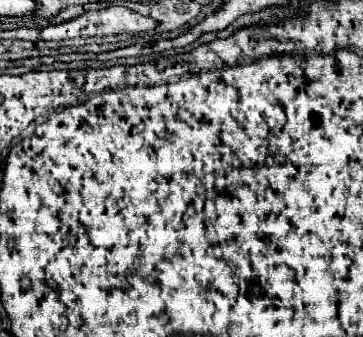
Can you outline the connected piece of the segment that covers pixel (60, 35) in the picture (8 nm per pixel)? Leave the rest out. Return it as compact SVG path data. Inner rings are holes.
M68 20L56 26L46 26L46 28L36 28L36 34L42 34L42 40L66 40L64 30L68 28Z

